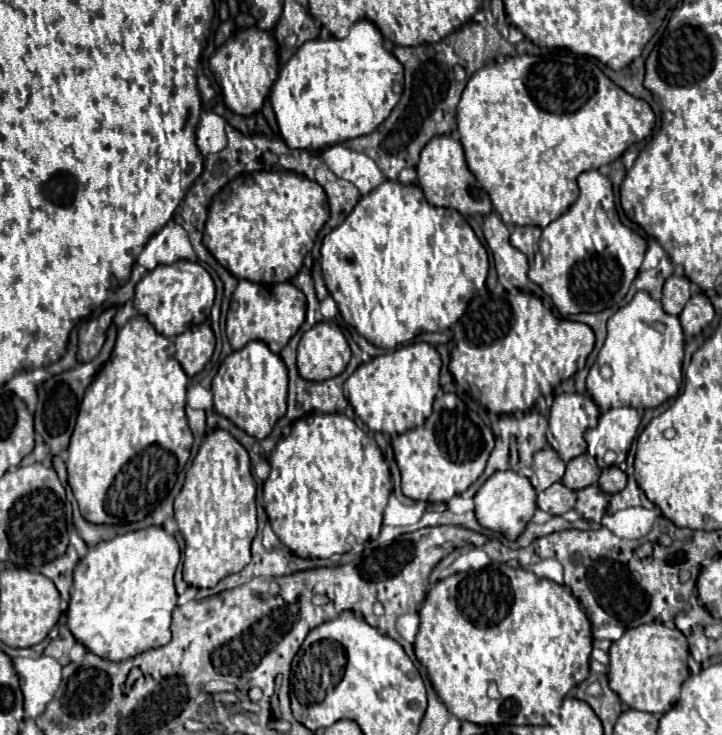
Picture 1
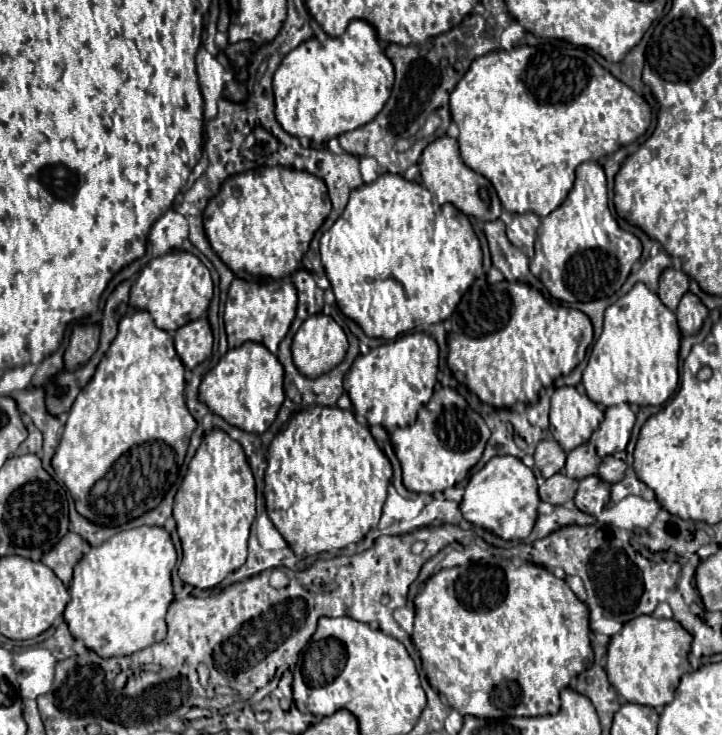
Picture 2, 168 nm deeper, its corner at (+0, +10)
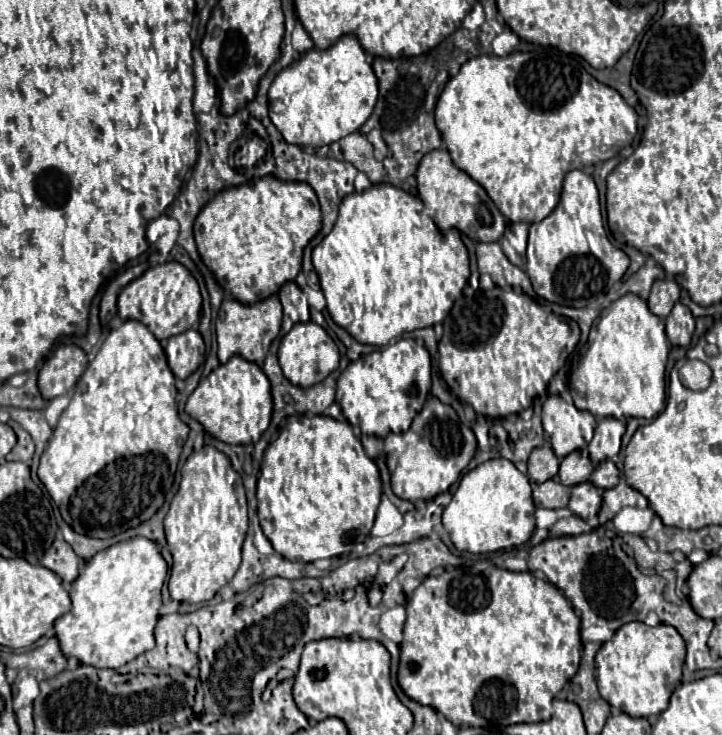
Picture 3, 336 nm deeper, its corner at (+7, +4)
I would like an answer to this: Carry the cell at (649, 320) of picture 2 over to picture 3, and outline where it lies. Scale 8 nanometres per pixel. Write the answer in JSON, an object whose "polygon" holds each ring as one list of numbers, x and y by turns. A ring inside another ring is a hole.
{"polygon":[[626,293,624,297,612,301,596,319,596,325,590,331,586,349,580,355,578,365,570,373,568,387,574,399,574,405,580,407,582,411,590,411,592,415,600,415,600,417,614,417,614,419,656,417,666,403,667,383,664,383,664,373,666,373,670,348,664,333,664,319,650,313,646,301,642,301,638,295,632,295,632,293]]}

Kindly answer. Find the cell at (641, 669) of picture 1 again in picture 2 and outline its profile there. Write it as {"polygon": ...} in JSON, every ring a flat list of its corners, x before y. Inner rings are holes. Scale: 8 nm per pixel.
{"polygon":[[639,615,627,621,619,633,615,633,607,647,607,675,615,691,629,703,647,707,663,707,673,701,673,693,679,679,689,671,687,653,691,649,691,635,673,619,657,619,651,615]]}

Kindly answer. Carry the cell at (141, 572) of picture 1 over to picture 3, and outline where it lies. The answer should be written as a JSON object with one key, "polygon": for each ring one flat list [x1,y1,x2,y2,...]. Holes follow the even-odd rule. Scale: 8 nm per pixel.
{"polygon":[[132,537,128,541,120,541,100,553,96,553,82,569,78,579,72,583,72,609,58,617,54,623,56,639,60,643,60,651,64,657,76,657,84,665,92,665,96,669,116,669,136,659,138,655,154,649,154,627,158,621,158,609,162,605,160,589,164,585,168,567,160,549,154,541,146,537]]}

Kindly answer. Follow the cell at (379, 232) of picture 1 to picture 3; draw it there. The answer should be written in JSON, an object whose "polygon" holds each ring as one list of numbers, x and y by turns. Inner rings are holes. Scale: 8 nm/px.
{"polygon":[[390,183,372,185,362,193,346,195,340,203,340,215,334,229,314,249,312,261,334,323,344,327,358,343,378,347,414,329,432,327,444,321,470,276,468,251,460,233,456,229,440,233,436,223,424,215,418,197]]}

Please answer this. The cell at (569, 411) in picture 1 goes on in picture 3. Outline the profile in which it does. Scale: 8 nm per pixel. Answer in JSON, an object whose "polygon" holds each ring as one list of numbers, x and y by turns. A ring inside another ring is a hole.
{"polygon":[[549,395,546,403,542,405,542,426,546,441,551,444,558,459,566,457,572,451,586,449,594,435,594,415,588,411,576,409,572,403,566,403,559,395]]}

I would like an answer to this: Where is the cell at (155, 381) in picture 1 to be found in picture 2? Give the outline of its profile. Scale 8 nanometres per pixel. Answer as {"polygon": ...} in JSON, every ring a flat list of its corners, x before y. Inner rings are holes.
{"polygon":[[135,311,127,317,121,319,119,323,119,333,117,337,113,339,109,351,105,353,105,357,101,359,101,363,97,365,97,371,93,375,93,379,87,383,87,387,79,393,79,397,75,399,71,411,69,411,69,419,65,423,65,429,63,429,63,437,61,437,61,443,57,447,57,453,53,457,53,469,57,473,57,477,65,483,65,487,71,491,73,499,75,499,75,507,77,511,89,519,91,523,97,523,97,525,103,525,103,527,119,527,119,525,125,525,127,521,135,519,135,517,141,517,143,513,155,509,161,499,165,497,165,493,169,491,169,487,175,483,177,479,177,473,179,473,179,467,183,465,183,459,185,459,185,453,187,453,187,447,189,447,189,437,191,433,195,431,197,423,195,419,191,417,187,405,185,405,185,365,181,363,175,347,173,347,173,337,159,329,151,315,147,311]]}

